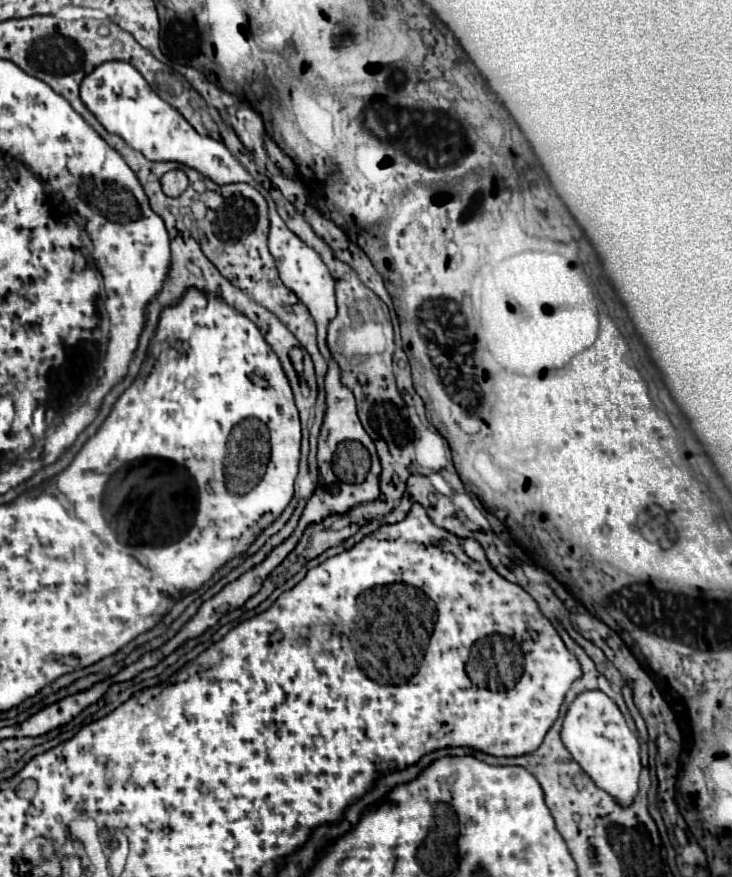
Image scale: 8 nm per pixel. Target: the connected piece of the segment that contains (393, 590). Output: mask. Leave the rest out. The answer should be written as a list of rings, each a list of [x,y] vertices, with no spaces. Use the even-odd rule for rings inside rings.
[[[394,582],[378,584],[356,598],[358,616],[356,630],[352,636],[352,646],[356,650],[356,660],[366,676],[378,684],[398,686],[408,682],[420,666],[420,660],[426,654],[430,636],[436,624],[436,608],[432,600],[416,586]],[[396,614],[404,614],[402,620]]]

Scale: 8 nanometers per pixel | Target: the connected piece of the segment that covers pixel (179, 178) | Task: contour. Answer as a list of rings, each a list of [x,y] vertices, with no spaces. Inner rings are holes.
[[[170,170],[162,176],[162,190],[168,194],[168,196],[178,196],[182,194],[186,188],[188,188],[188,178],[182,170]]]

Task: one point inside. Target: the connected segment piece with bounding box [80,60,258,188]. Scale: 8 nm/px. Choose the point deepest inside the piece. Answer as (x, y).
(116, 93)

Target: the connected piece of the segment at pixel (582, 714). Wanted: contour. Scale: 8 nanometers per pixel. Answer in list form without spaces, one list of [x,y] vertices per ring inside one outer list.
[[[586,690],[578,694],[564,716],[560,734],[572,758],[595,784],[612,794],[620,804],[630,804],[634,800],[638,792],[638,776],[642,770],[638,756],[640,746],[636,734],[628,727],[626,718],[612,698],[608,698],[600,690]]]

